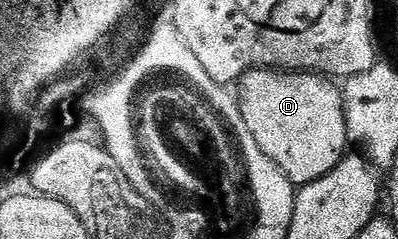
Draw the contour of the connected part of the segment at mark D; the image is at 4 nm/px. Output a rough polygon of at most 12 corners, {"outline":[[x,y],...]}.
{"outline":[[311,72],[238,81],[254,142],[303,186],[343,160],[341,89]]}

